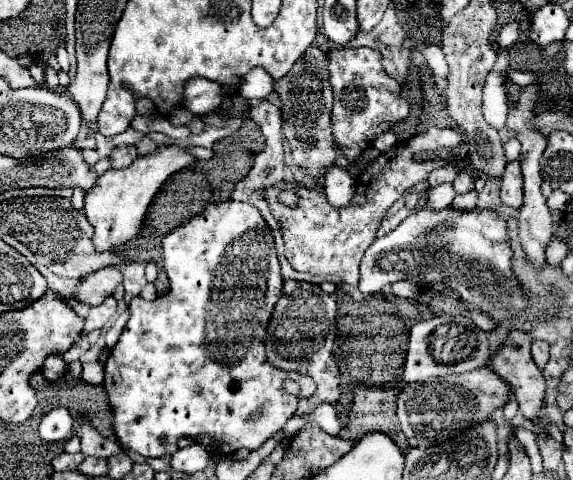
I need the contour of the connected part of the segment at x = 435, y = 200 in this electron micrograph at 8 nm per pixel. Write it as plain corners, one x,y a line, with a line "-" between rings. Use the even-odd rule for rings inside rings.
443,183
443,185
431,187
431,189
427,191
427,195
431,195
431,197
427,197
427,199
429,199
429,205
433,205
435,209
437,209
437,207
441,209
441,207
447,207
457,193
455,193
455,189
453,189
451,183

